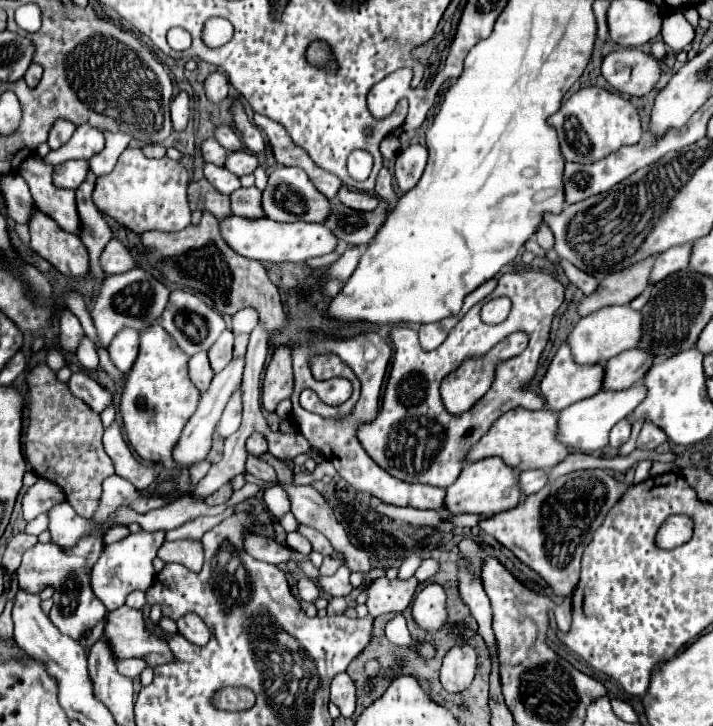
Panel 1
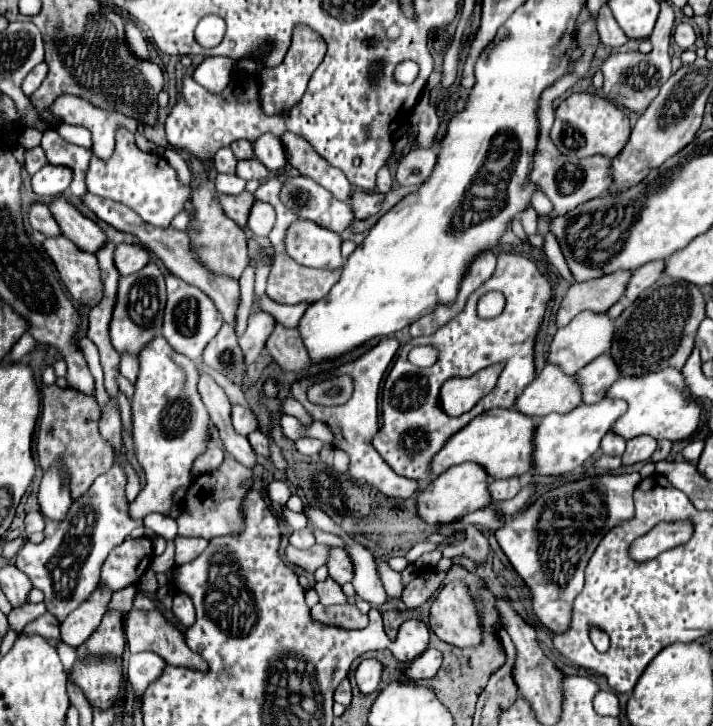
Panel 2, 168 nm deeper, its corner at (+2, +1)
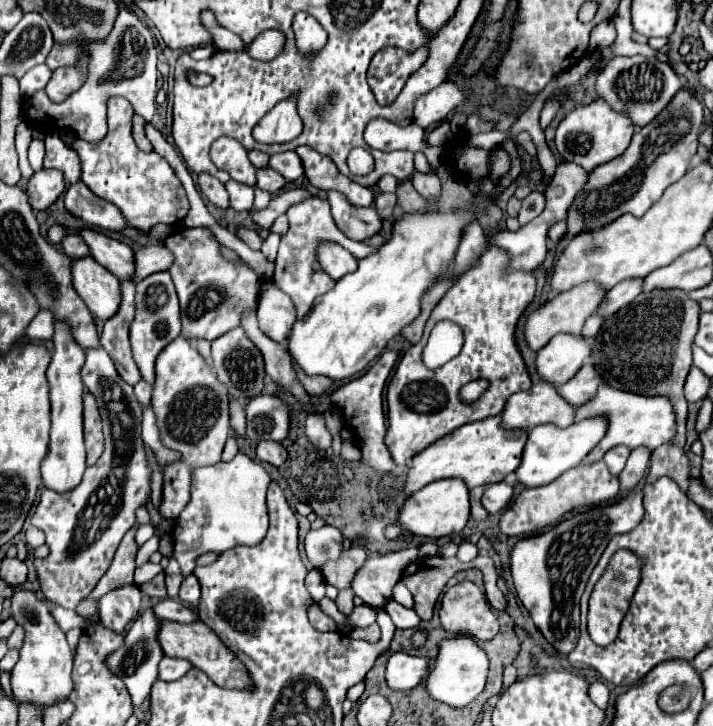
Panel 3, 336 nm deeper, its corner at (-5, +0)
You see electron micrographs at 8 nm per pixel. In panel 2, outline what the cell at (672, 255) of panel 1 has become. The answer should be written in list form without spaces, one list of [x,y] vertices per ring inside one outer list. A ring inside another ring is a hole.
[[[652,261],[648,265],[642,265],[640,269],[632,271],[632,277],[628,279],[624,299],[626,301],[636,301],[636,297],[648,289],[660,275],[664,273],[664,261]]]

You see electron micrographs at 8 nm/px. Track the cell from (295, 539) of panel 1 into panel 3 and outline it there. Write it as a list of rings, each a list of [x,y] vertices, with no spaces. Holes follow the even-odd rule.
[[[335,526],[309,530],[305,536],[305,552],[313,568],[319,568],[327,560],[339,558],[339,550],[343,550],[343,536]]]

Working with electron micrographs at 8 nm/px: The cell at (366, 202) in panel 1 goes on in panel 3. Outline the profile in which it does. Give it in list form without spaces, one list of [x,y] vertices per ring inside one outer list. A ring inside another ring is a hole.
[[[383,192],[377,194],[373,206],[381,218],[391,218],[393,208],[395,208],[395,194],[383,194]]]

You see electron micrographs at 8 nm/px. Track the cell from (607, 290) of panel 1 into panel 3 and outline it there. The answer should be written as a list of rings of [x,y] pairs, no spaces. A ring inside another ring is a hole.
[[[583,282],[583,284],[579,284],[567,292],[561,292],[557,298],[553,298],[551,302],[547,302],[539,310],[535,310],[527,318],[527,324],[525,324],[525,336],[527,336],[531,350],[541,350],[559,332],[581,334],[585,320],[597,312],[605,294],[607,294],[607,290],[603,286],[599,286],[597,282]]]

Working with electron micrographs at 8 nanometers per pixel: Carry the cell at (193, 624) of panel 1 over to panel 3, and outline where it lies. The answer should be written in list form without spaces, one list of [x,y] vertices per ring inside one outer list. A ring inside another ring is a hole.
[[[187,576],[181,584],[181,590],[179,590],[179,600],[189,606],[191,610],[197,610],[199,606],[199,598],[201,598],[201,590],[199,590],[199,582],[195,580],[195,576]]]

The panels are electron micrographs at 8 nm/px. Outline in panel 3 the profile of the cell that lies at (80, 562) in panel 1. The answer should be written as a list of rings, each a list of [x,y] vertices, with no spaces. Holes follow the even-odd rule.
[[[103,348],[87,350],[81,368],[81,380],[99,402],[105,452],[95,466],[85,470],[81,484],[67,492],[55,494],[43,490],[31,524],[47,536],[49,556],[33,560],[43,596],[63,608],[75,608],[107,572],[123,534],[135,522],[135,510],[149,498],[149,468],[141,440],[141,404],[133,388],[125,384],[111,358]]]

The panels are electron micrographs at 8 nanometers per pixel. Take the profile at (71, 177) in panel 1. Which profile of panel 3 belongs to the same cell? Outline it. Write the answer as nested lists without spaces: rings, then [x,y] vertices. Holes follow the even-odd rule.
[[[45,168],[31,176],[27,196],[33,210],[47,210],[65,192],[65,178],[59,170]]]

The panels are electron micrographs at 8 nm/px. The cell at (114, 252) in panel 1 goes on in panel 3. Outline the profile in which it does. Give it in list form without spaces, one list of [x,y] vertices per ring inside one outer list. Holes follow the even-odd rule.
[[[143,246],[135,252],[135,280],[143,280],[153,272],[169,270],[171,254],[165,246]]]

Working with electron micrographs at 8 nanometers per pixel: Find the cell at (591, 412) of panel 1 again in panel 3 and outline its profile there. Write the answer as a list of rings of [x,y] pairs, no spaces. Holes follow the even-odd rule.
[[[595,416],[595,418],[585,418],[581,422],[575,422],[567,428],[559,428],[553,424],[541,424],[529,430],[529,438],[525,444],[523,460],[521,466],[515,470],[515,476],[521,484],[535,488],[535,486],[545,486],[553,480],[557,480],[563,472],[569,468],[575,468],[583,462],[583,458],[601,442],[609,426],[607,416]]]

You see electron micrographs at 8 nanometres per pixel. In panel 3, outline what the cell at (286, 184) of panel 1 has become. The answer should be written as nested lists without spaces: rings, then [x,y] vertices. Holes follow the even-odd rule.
[[[329,190],[325,194],[327,194],[327,202],[331,206],[331,216],[345,236],[361,242],[379,232],[381,218],[377,216],[373,206],[355,208],[345,200],[345,196],[341,192]]]

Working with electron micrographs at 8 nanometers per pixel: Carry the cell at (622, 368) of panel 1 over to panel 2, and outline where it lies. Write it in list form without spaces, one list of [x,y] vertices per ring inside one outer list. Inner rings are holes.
[[[600,355],[576,373],[576,383],[582,391],[582,403],[598,403],[608,387],[620,377],[620,369],[610,355]]]

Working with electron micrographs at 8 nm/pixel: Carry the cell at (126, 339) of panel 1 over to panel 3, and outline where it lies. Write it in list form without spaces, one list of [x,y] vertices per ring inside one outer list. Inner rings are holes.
[[[139,380],[135,384],[135,396],[141,404],[147,404],[149,406],[149,400],[151,400],[151,386],[145,382],[145,380]]]

